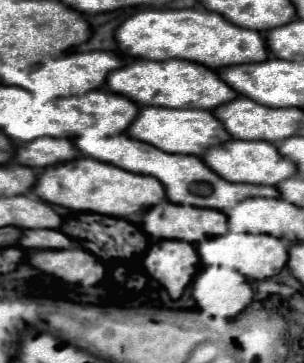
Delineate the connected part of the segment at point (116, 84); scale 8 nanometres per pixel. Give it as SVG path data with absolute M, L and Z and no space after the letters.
M134 59L124 67L112 71L106 77L106 85L112 93L128 97L138 107L192 107L192 109L214 109L226 101L238 97L234 89L230 89L214 71L204 69L204 65L196 65L192 61L170 59L152 61Z

